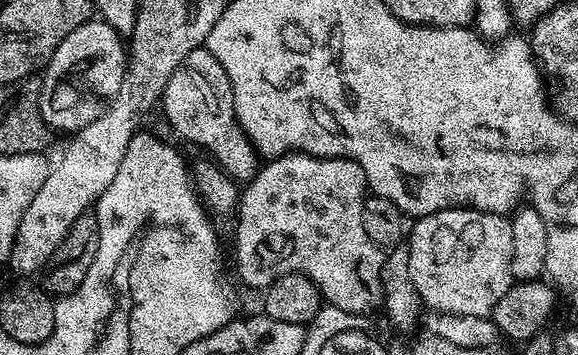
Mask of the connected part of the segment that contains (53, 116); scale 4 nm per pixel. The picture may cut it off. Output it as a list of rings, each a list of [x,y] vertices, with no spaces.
[[[101,18],[88,20],[70,32],[60,42],[40,76],[42,100],[37,101],[38,115],[46,127],[55,133],[73,134],[94,122],[120,90],[127,59],[128,50],[123,37]]]

